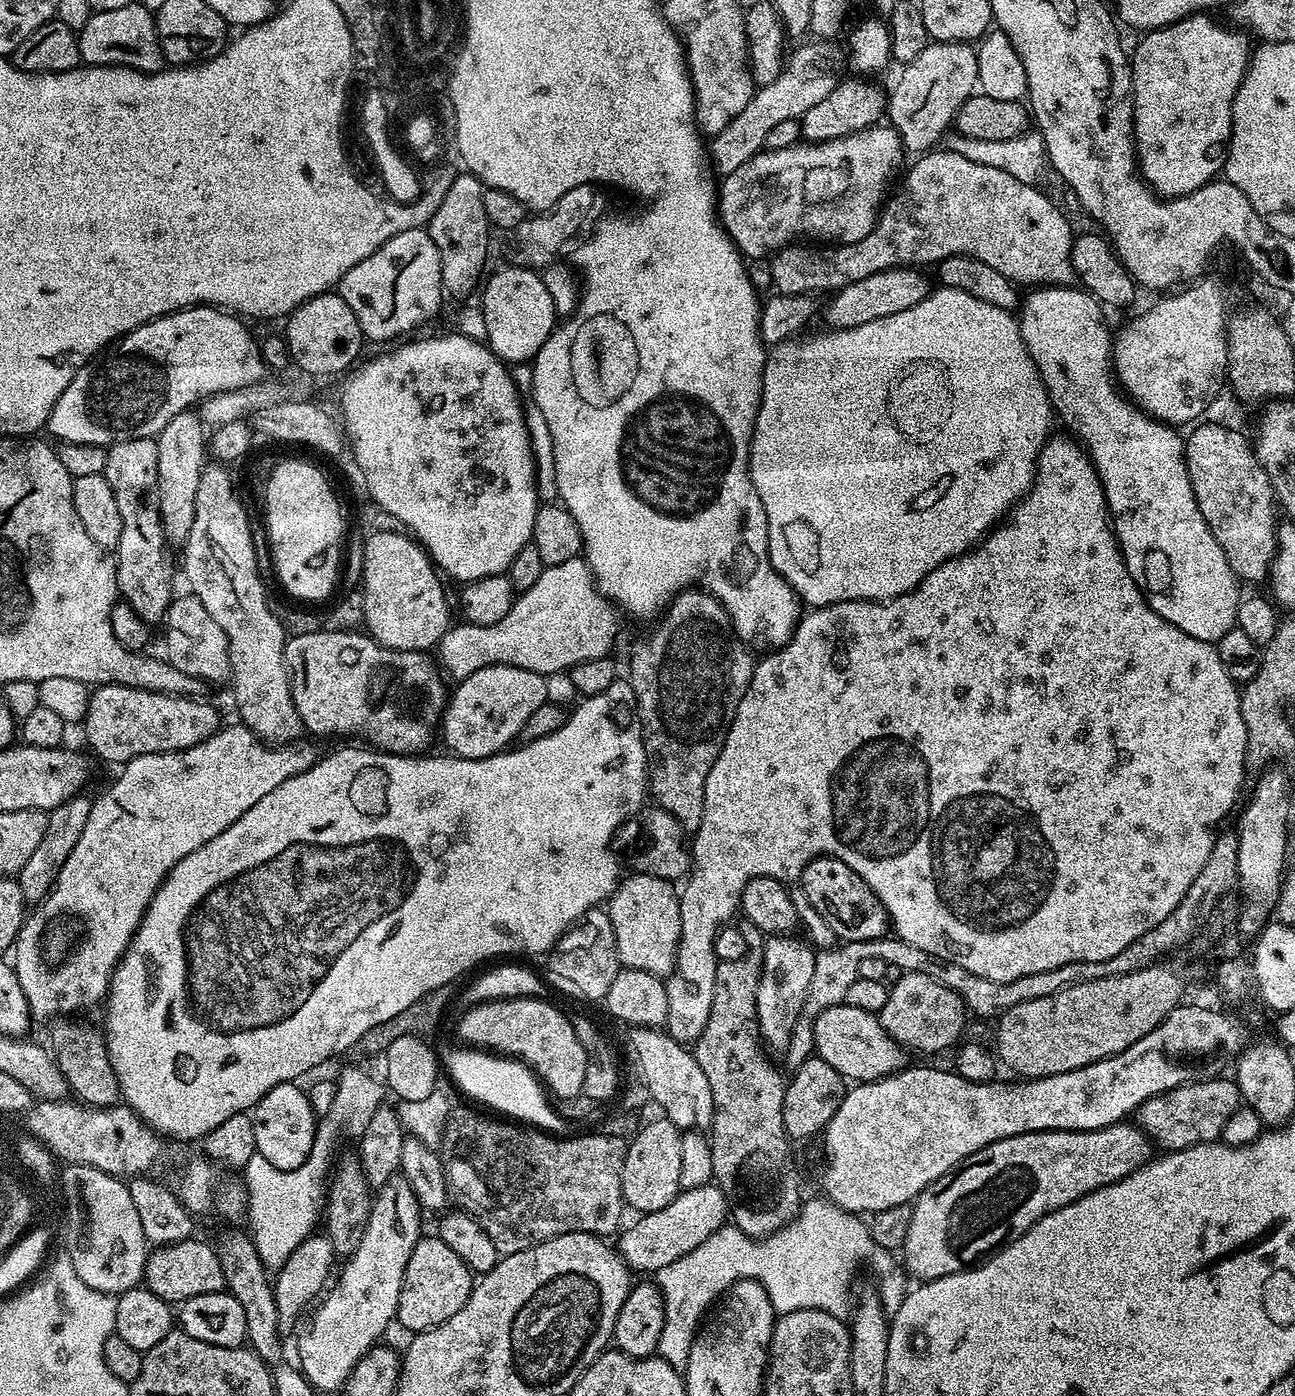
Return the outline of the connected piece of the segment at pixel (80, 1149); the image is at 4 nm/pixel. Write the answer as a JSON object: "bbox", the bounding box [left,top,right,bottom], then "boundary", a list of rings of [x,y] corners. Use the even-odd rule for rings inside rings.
{"bbox":[26,1098,165,1178],"boundary":[[[72,1098],[40,1100],[28,1109],[26,1119],[27,1131],[39,1139],[57,1161],[65,1165],[81,1164],[111,1176],[131,1178],[151,1173],[151,1168],[164,1156],[165,1141],[160,1133],[155,1132],[123,1102],[112,1107],[97,1108],[85,1106]]]}

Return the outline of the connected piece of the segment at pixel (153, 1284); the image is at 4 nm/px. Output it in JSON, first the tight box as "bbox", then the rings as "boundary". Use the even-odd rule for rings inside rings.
{"bbox":[143,1238,225,1306],"boundary":[[[189,1238],[177,1244],[156,1246],[148,1253],[148,1261],[144,1263],[143,1283],[158,1298],[167,1300],[173,1306],[179,1306],[184,1301],[198,1294],[214,1294],[225,1291],[222,1264],[215,1247],[204,1240]]]}

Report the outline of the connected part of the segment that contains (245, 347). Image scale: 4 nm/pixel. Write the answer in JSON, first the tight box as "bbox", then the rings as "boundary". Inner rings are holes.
{"bbox":[46,306,266,446],"boundary":[[[197,306],[195,308],[184,308],[180,312],[172,312],[168,316],[138,326],[138,330],[127,332],[126,335],[121,336],[103,355],[84,368],[80,368],[78,374],[74,374],[70,386],[66,386],[66,390],[62,390],[62,398],[58,398],[58,402],[52,407],[52,413],[46,425],[47,431],[52,431],[57,436],[57,441],[66,444],[111,446],[123,440],[155,438],[160,435],[160,431],[166,426],[166,422],[170,422],[170,418],[174,418],[180,412],[189,411],[201,398],[215,396],[218,392],[233,392],[239,388],[246,388],[251,384],[261,383],[265,379],[266,369],[264,360],[260,357],[260,346],[257,337],[252,337],[244,324],[247,323],[235,314],[229,314],[227,311],[211,306]]]}

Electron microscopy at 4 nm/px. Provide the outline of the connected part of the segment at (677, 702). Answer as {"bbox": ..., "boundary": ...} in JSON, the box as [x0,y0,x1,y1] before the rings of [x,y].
{"bbox":[626,590,753,830],"boundary":[[[703,590],[677,592],[656,622],[633,646],[626,676],[636,695],[636,709],[644,731],[651,795],[654,800],[656,796],[655,803],[659,807],[676,816],[685,830],[695,830],[702,818],[704,787],[710,766],[714,766],[718,754],[722,754],[726,734],[734,722],[734,714],[738,714],[738,702],[742,702],[742,694],[746,694],[752,681],[753,653],[736,637],[722,602]]]}

